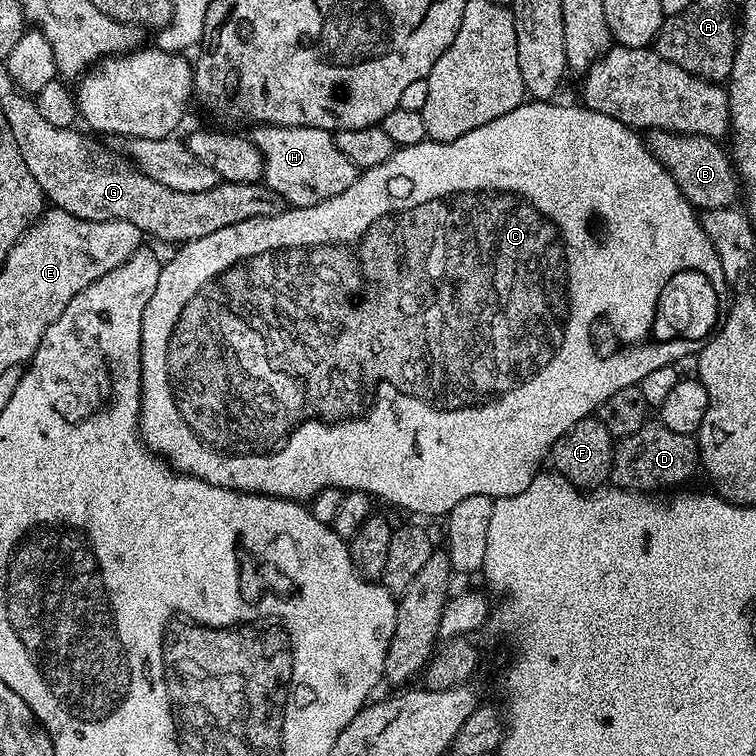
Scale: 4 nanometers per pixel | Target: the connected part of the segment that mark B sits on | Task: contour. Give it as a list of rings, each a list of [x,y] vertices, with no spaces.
[[[649,131],[646,136],[648,149],[658,162],[662,162],[665,170],[672,175],[674,182],[680,187],[680,193],[692,203],[693,208],[731,208],[737,203],[736,195],[741,195],[742,185],[736,171],[735,163],[727,151],[720,149],[721,145],[705,136],[687,136],[677,132]]]

